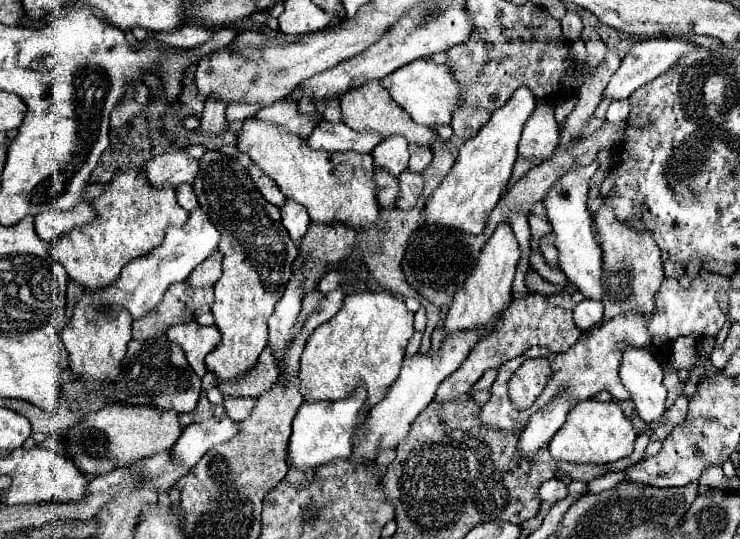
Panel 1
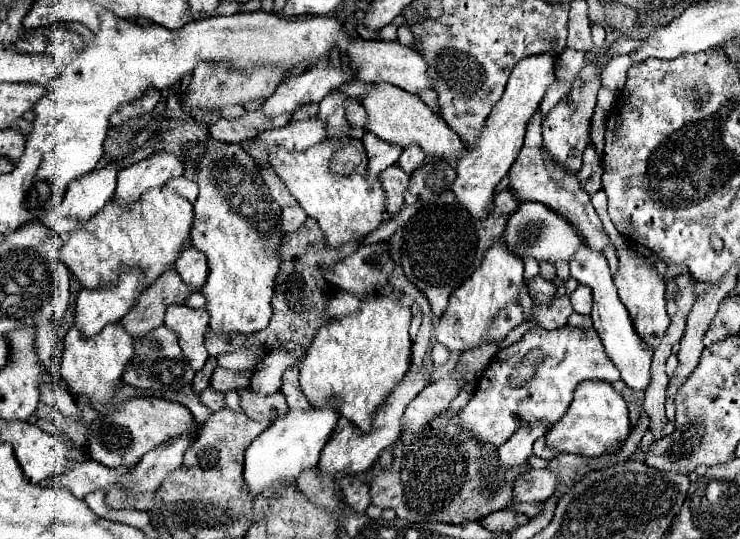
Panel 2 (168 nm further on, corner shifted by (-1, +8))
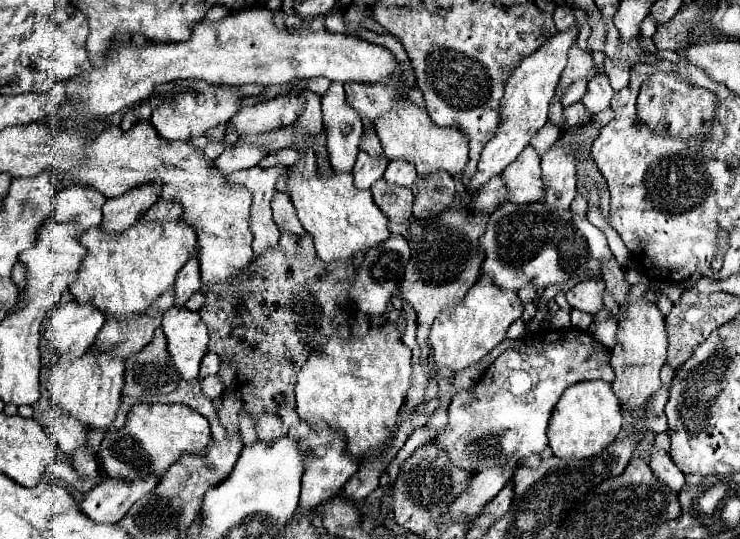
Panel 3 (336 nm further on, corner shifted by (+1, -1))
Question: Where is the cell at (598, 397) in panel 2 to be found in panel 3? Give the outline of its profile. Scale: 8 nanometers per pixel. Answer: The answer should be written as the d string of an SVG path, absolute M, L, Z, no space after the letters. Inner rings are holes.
M581 381L573 383L565 389L561 395L561 401L557 401L551 423L547 429L549 447L553 449L553 455L563 459L585 459L601 453L613 439L617 437L621 429L621 405L611 389L611 383L607 381Z

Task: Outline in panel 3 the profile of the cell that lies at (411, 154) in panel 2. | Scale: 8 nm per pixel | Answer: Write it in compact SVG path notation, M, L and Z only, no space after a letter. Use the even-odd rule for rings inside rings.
M391 161L387 165L383 177L389 183L395 183L395 185L401 185L401 187L407 187L407 189L413 189L415 179L417 179L417 171L413 169L413 165L409 165L405 161Z

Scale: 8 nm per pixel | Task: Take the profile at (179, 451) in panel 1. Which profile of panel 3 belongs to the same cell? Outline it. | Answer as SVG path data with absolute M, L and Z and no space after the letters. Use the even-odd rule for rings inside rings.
M159 477L151 479L135 479L135 481L121 481L121 479L105 479L95 485L83 501L79 501L81 513L85 513L95 523L117 523L129 507L151 493L159 483Z

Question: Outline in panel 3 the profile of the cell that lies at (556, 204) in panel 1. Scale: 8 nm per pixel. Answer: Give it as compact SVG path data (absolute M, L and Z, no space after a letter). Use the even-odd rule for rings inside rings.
M605 307L595 315L591 333L593 333L593 337L595 337L601 345L605 345L607 349L613 349L613 347L615 347L615 343L617 343L617 323L615 323L613 319L609 319Z

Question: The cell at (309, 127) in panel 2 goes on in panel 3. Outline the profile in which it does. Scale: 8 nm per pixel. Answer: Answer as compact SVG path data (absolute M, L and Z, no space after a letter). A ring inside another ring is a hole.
M233 145L227 147L215 161L213 161L213 169L221 175L229 175L233 171L239 169L249 169L253 165L257 165L261 161L261 157L265 157L267 151L261 147L251 147L251 145Z

